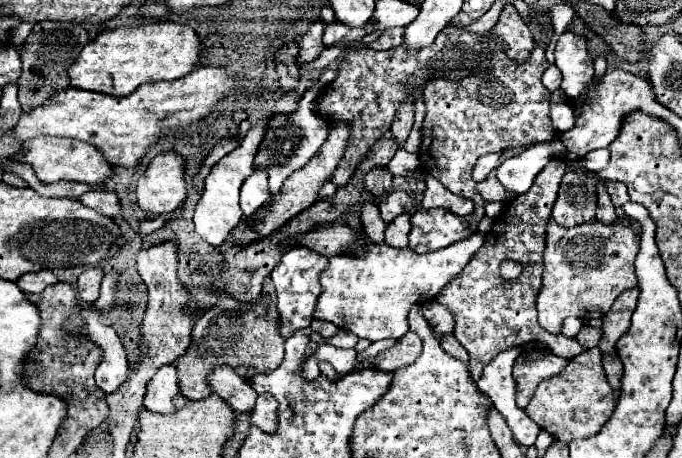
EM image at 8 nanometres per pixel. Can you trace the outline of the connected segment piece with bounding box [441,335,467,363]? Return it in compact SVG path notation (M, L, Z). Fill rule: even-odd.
M453 335L443 337L443 339L441 339L441 347L443 347L443 351L449 353L451 357L455 357L455 359L467 363L467 351L463 351L463 347L457 343L457 339L455 339Z

